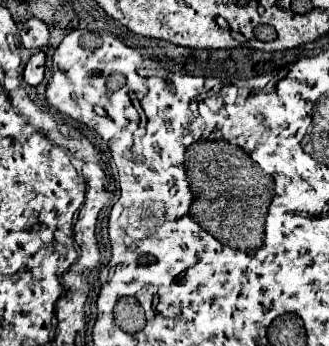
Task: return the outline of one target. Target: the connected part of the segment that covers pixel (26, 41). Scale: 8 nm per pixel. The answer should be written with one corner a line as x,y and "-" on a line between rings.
28,19
24,25
22,25
22,31
20,31
20,41
22,45
36,53
40,49
44,49
48,45
48,39
50,39
50,33
48,33
48,27
44,21
40,19

